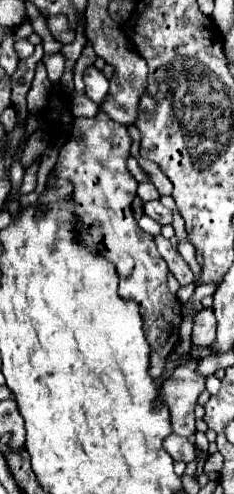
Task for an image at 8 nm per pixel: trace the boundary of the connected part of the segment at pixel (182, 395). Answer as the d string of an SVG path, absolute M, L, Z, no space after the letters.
M191 357L185 365L179 365L171 379L163 381L161 397L169 405L173 433L189 437L195 433L195 403L205 391L205 377L197 373L199 359Z

